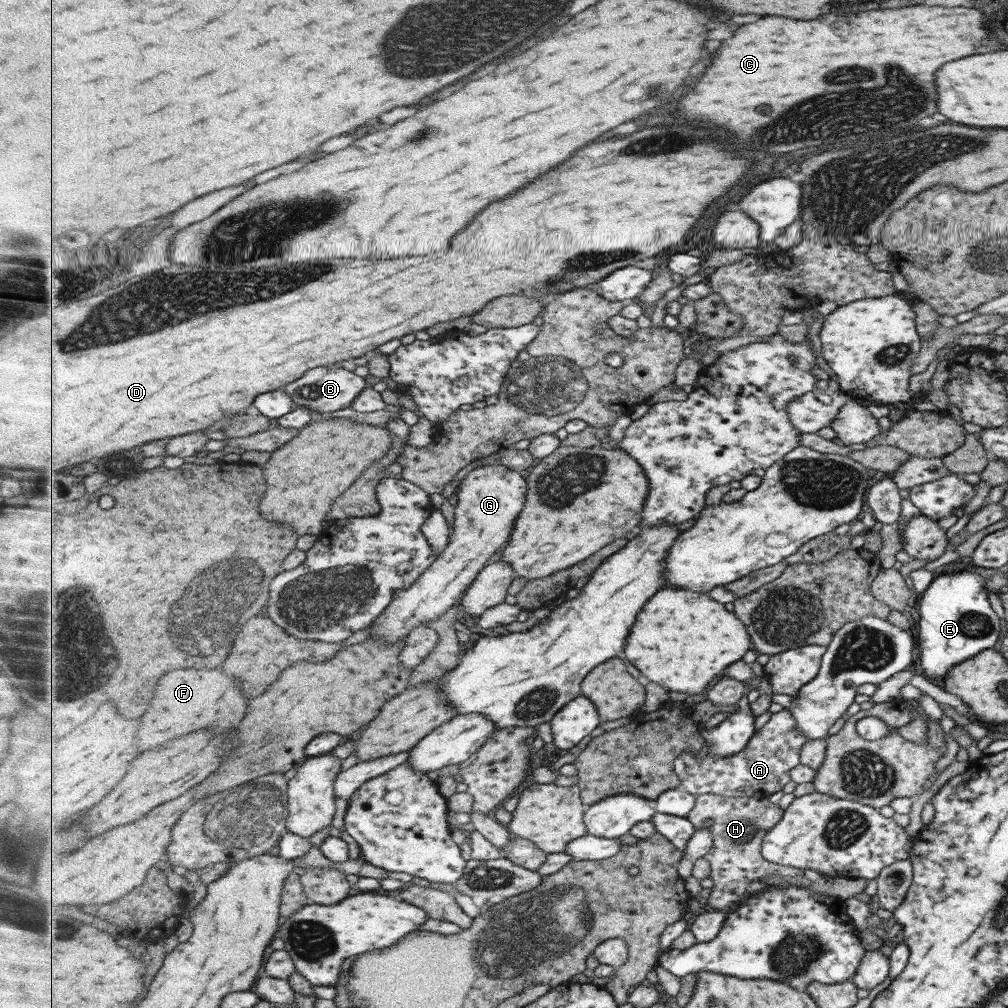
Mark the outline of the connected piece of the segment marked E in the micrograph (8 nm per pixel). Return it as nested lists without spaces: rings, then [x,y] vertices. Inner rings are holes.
[[[959,569],[936,576],[927,588],[915,597],[911,615],[913,633],[919,643],[919,666],[929,680],[943,681],[947,670],[967,658],[973,658],[981,650],[991,648],[1001,624],[987,600],[988,591],[983,588],[983,578],[973,569]]]

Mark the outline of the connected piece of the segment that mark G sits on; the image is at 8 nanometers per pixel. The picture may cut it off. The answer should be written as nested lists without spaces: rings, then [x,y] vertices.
[[[499,464],[469,472],[461,480],[457,492],[458,500],[454,508],[449,545],[414,585],[397,594],[384,614],[372,624],[369,637],[375,636],[385,644],[395,646],[395,642],[408,638],[417,626],[429,626],[429,622],[439,620],[447,610],[451,610],[457,600],[462,600],[463,592],[468,590],[477,575],[487,566],[489,558],[503,544],[508,544],[527,497],[528,480],[519,471]]]

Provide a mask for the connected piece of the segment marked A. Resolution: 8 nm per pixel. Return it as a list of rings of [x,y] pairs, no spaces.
[[[782,709],[771,715],[768,722],[753,734],[753,738],[749,740],[747,748],[741,750],[739,754],[727,756],[727,758],[721,758],[721,756],[717,757],[716,755],[709,756],[709,754],[707,754],[703,760],[699,760],[696,756],[697,752],[685,750],[685,752],[681,752],[681,754],[677,756],[677,760],[675,760],[675,770],[681,779],[681,787],[695,796],[711,793],[728,797],[765,799],[771,796],[771,794],[783,790],[785,784],[791,782],[791,772],[801,764],[801,751],[803,751],[803,745],[805,745],[807,741],[809,741],[809,738],[803,736],[803,734],[796,729],[793,714],[791,714],[788,709]]]

